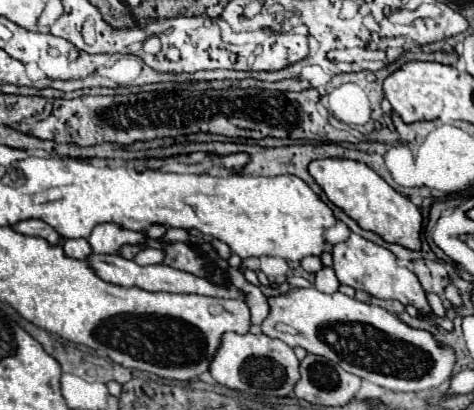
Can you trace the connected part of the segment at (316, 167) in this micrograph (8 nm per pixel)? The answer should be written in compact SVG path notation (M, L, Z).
M318 159L310 163L310 175L322 187L326 197L352 217L362 229L380 235L388 243L402 245L412 251L422 249L422 213L420 209L400 193L396 193L378 173L368 165L350 159Z

